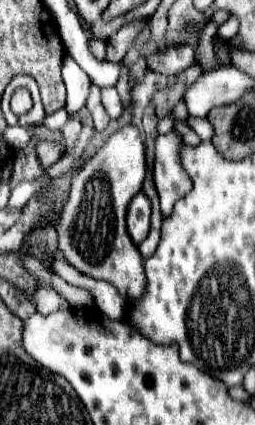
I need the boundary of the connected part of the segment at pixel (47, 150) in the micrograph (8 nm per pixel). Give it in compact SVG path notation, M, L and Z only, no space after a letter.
M39 143L37 153L39 153L41 163L47 165L47 167L53 165L59 159L59 155L61 155L61 151L59 151L59 147L55 143Z

